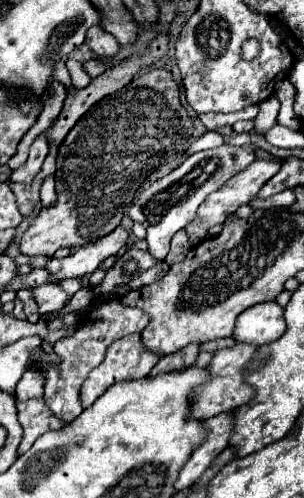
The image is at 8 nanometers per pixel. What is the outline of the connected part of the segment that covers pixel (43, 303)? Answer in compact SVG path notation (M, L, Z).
M44 283L44 285L36 285L36 287L30 287L28 289L34 297L34 301L38 303L38 309L40 313L50 313L50 311L56 311L60 307L64 307L64 303L70 299L66 295L66 291L56 285L56 283Z

